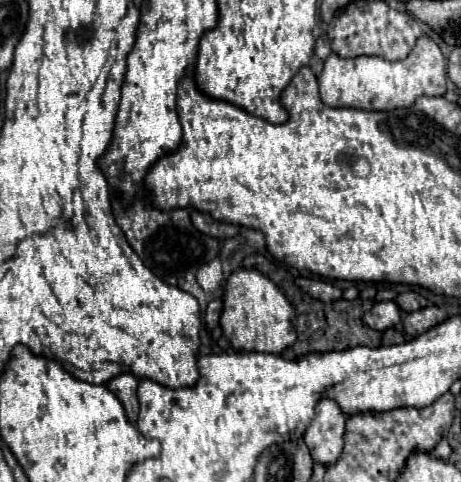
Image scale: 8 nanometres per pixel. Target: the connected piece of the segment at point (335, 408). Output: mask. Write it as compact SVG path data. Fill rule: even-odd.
M321 398L315 406L315 418L307 426L305 444L311 450L311 456L323 466L331 466L343 450L347 414L331 398Z

